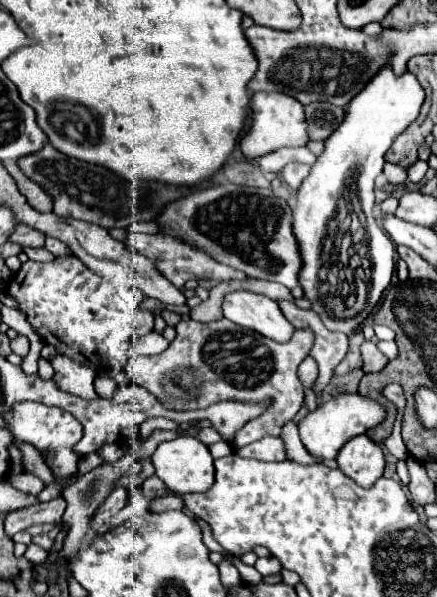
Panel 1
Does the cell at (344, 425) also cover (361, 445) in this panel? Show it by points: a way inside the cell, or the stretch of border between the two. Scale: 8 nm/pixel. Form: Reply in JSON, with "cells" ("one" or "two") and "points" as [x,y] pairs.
{"cells":"two","points":[[335,459],[342,446],[348,440],[362,434],[367,434]]}

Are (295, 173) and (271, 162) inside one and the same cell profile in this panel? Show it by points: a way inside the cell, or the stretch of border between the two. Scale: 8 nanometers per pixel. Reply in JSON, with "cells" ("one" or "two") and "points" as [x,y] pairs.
{"cells":"two","points":[[280,176],[282,170],[287,165],[293,163],[302,163],[311,167]]}

